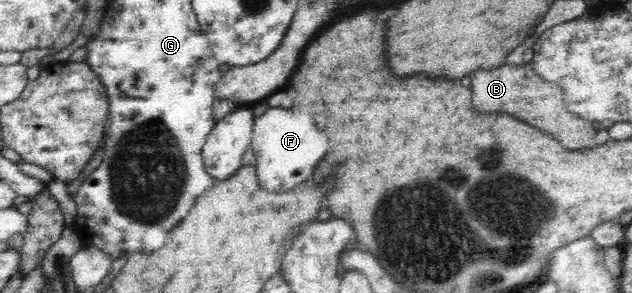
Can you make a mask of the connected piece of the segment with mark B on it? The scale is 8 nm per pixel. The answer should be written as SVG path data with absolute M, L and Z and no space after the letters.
M503 65L503 67L495 67L495 69L479 69L479 71L475 71L475 75L473 75L473 105L475 105L478 113L487 115L507 113L555 137L561 142L561 146L568 151L578 151L599 146L597 142L595 142L598 132L594 129L594 126L589 121L567 111L565 105L563 105L563 93L563 89L561 89L557 83L547 83L543 81L543 79L535 73L531 65L519 65L519 67Z

